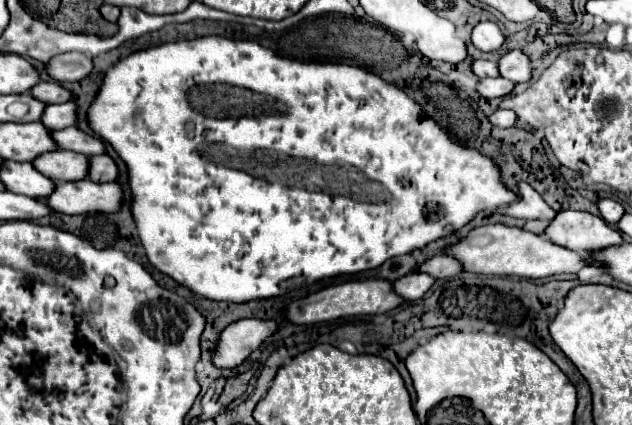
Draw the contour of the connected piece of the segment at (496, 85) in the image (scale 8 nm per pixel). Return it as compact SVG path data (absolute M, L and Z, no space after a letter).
M484 78L476 84L476 92L486 98L486 100L492 100L492 98L500 98L500 96L506 96L510 94L514 88L514 82L510 80L504 80L504 78Z

